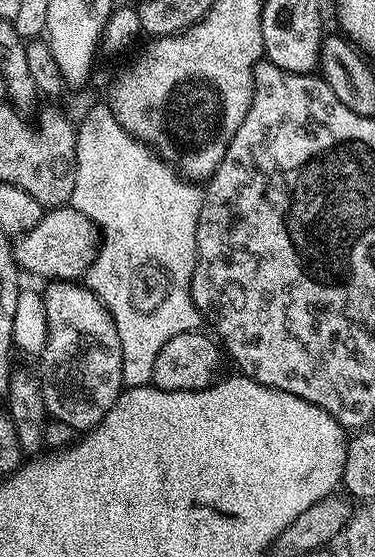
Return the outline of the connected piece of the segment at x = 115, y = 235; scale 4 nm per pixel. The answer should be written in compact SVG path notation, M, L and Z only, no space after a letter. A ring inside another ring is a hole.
M110 104L95 105L84 115L75 134L75 182L69 205L89 218L101 234L99 253L87 268L85 284L111 312L117 327L124 386L151 384L157 351L173 335L194 333L200 328L201 318L191 298L191 276L197 259L197 219L202 202L203 189L181 176L145 142L123 130Z

